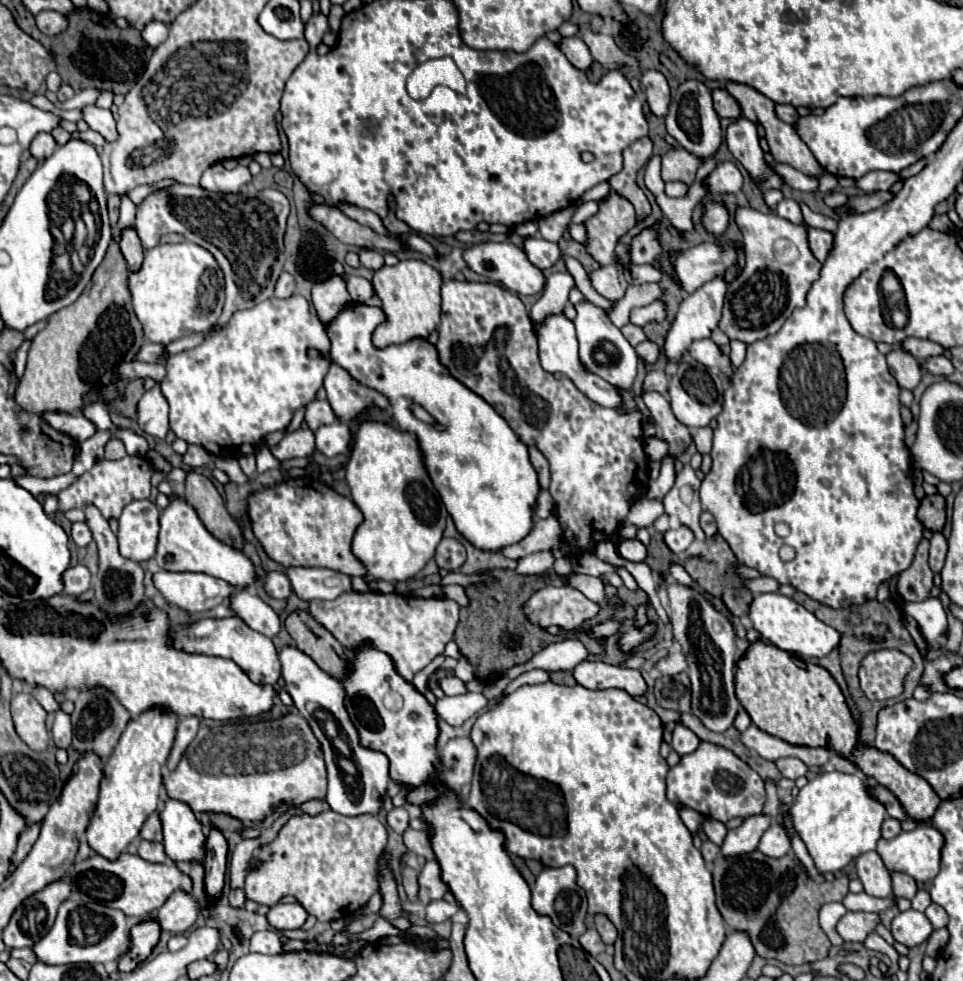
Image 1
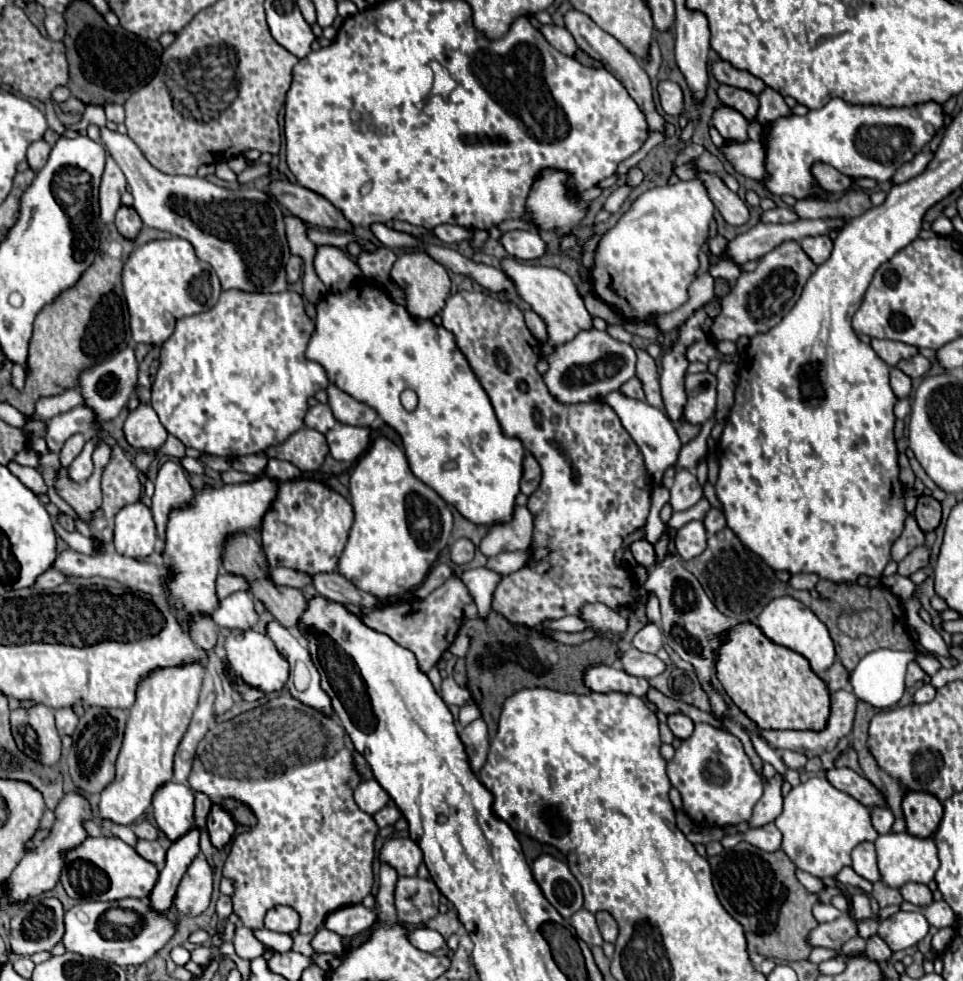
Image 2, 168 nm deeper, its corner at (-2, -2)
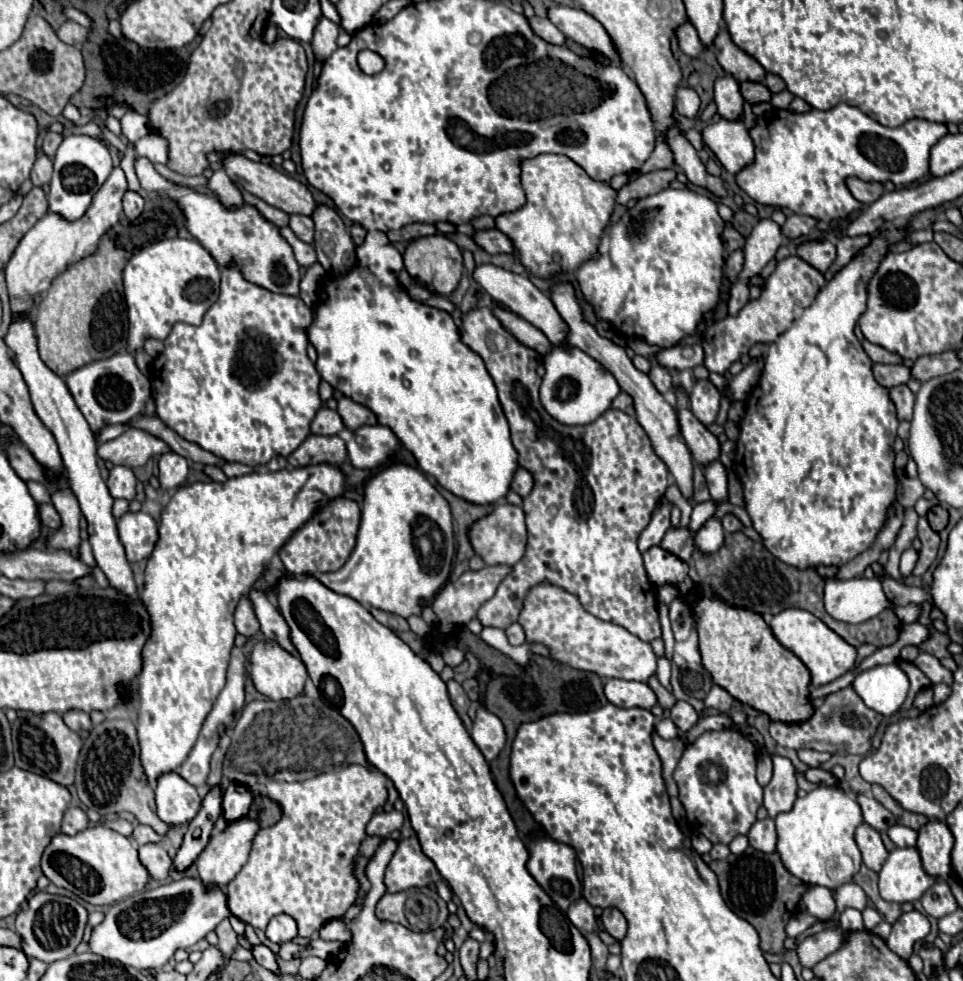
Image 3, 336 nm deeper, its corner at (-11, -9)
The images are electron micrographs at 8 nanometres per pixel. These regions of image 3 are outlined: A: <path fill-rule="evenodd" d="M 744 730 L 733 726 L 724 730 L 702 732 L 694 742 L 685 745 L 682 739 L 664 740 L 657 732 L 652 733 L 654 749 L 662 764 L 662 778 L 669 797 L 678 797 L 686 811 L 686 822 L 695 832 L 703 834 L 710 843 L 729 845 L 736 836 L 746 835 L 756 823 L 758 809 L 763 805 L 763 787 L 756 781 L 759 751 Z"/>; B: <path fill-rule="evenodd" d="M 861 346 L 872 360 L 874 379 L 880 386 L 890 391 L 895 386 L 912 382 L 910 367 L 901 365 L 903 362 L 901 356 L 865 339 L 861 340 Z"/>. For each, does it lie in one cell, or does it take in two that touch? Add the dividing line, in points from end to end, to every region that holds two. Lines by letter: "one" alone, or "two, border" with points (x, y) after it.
A: two, border (685, 745), (672, 772), (678, 796)
B: two, border (872, 363), (886, 363), (900, 364)

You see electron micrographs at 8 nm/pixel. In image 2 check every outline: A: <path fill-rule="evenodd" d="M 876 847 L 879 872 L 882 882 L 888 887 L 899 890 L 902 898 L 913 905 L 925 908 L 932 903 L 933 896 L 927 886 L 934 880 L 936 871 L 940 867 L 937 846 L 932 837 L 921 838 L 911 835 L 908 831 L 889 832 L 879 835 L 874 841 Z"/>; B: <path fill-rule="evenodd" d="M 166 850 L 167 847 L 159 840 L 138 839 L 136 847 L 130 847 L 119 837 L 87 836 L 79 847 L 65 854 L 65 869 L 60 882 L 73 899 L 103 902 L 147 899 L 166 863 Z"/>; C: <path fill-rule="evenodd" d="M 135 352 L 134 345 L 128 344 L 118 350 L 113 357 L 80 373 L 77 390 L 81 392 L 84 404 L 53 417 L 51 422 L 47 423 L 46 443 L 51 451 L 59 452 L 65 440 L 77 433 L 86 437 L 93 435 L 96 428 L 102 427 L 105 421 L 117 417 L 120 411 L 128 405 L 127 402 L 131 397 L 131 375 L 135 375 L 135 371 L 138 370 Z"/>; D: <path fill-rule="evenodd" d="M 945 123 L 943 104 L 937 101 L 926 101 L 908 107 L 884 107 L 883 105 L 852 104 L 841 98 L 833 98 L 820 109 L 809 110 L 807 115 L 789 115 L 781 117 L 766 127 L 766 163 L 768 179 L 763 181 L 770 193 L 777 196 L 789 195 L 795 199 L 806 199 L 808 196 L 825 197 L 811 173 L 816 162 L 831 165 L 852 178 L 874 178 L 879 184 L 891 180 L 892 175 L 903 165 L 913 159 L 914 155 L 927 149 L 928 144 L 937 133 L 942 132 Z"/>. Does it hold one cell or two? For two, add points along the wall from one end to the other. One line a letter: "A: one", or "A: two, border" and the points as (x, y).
A: two, border (926, 885), (921, 882), (910, 881), (898, 889)
B: two, border (134, 847), (144, 858), (159, 869)
C: two, border (84, 404), (94, 410), (99, 426)
D: one

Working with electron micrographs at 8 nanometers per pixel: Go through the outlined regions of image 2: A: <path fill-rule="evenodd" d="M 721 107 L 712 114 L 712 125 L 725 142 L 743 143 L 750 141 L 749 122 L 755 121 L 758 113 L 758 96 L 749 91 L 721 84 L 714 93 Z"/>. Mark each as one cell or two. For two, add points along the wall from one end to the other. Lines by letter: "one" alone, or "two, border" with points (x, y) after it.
A: two, border (722, 106), (726, 105), (738, 110), (750, 121)

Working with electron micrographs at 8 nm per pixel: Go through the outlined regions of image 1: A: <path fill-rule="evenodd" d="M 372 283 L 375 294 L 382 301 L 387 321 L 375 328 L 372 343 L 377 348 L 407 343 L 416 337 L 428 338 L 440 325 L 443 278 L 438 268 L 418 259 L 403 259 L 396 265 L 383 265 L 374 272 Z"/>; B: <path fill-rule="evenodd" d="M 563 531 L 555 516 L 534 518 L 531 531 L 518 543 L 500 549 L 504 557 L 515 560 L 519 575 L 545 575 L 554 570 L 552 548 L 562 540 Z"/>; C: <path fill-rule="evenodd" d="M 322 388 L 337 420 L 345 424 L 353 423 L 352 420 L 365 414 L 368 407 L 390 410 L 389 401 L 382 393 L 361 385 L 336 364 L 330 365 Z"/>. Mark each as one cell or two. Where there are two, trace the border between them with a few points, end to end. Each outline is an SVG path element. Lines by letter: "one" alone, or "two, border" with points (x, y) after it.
A: one
B: two, border (550, 550), (544, 549), (531, 552), (515, 561)
C: one

